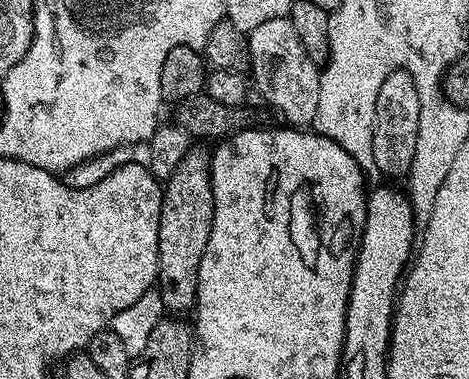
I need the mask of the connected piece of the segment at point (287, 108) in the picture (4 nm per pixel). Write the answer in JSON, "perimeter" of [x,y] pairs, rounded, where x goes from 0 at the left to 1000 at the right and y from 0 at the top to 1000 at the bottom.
{"perimeter":[[[616,47],[567,53],[552,74],[529,82],[527,164],[537,179],[539,216],[548,237],[610,311],[625,338],[650,338],[661,330],[680,285],[680,211],[689,203],[678,166],[655,148],[638,84]]]}

